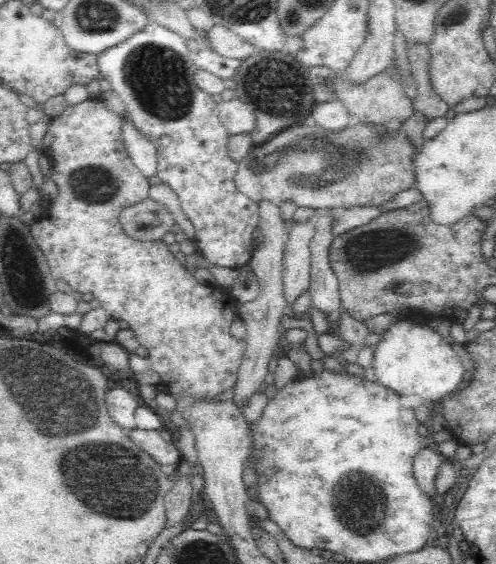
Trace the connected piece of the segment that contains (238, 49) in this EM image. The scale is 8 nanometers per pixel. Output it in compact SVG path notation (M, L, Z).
M214 24L202 34L202 38L207 38L211 43L211 50L224 57L244 60L258 51L251 43L223 25Z

